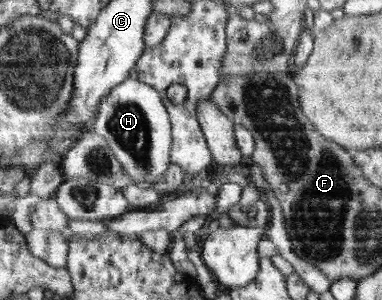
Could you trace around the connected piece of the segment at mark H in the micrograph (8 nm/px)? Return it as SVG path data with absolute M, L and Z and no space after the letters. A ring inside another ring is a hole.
M132 77L102 100L98 117L90 128L108 141L115 157L134 182L158 185L171 164L173 135L169 111L155 87Z

